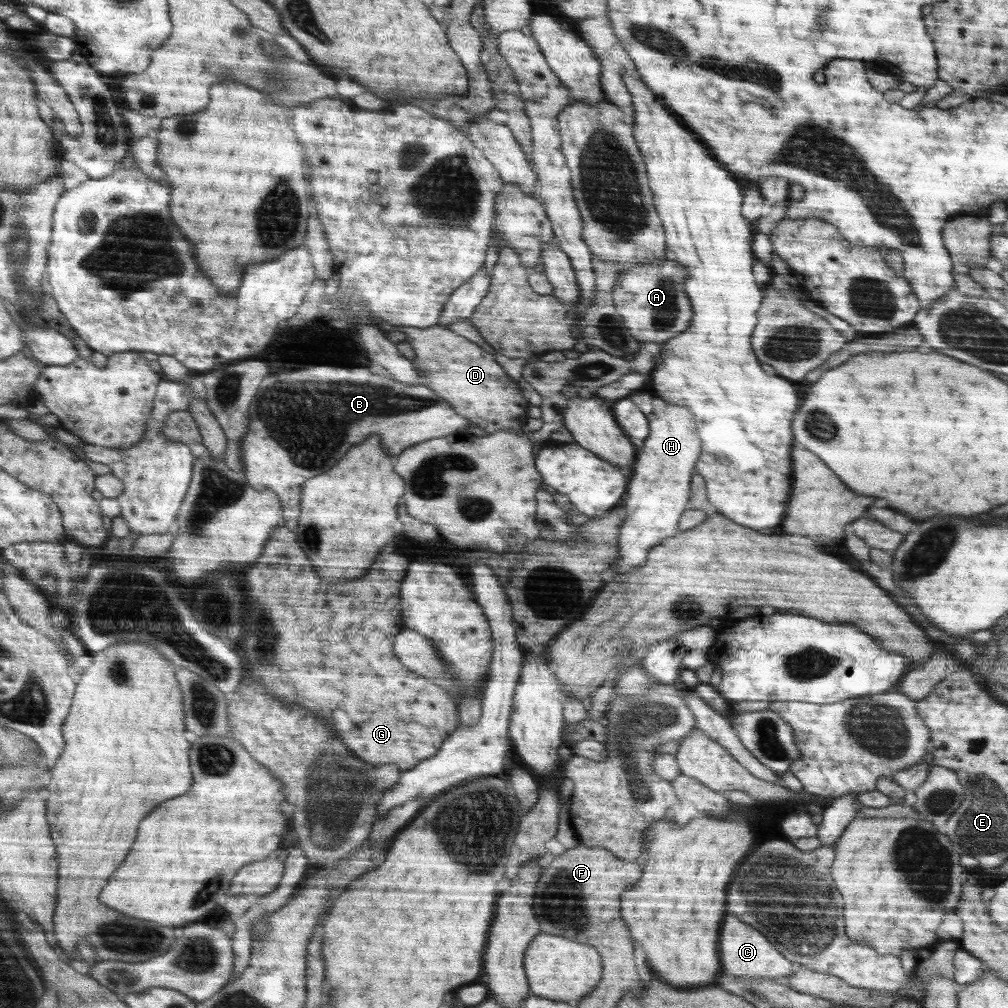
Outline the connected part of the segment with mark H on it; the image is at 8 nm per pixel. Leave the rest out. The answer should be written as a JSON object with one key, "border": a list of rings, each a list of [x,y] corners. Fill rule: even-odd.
{"border":[[[668,405],[653,411],[656,419],[649,422],[650,434],[646,437],[640,449],[639,458],[635,466],[635,474],[631,478],[631,489],[628,497],[624,499],[624,524],[620,525],[620,560],[616,561],[615,574],[626,574],[636,571],[636,568],[647,562],[648,554],[652,548],[662,545],[662,542],[676,535],[679,520],[686,512],[686,505],[691,500],[691,479],[694,477],[695,467],[701,451],[701,440],[698,435],[698,424],[694,416],[684,407]]]}

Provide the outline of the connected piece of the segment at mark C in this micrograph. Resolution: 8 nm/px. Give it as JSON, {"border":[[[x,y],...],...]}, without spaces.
{"border":[[[728,916],[728,926],[724,926],[724,972],[732,977],[747,978],[784,978],[794,974],[796,964],[780,954],[772,944],[764,938],[760,931],[750,928],[734,916]]]}

